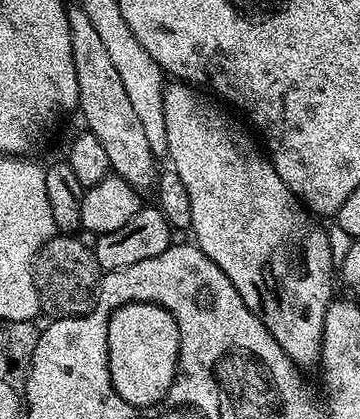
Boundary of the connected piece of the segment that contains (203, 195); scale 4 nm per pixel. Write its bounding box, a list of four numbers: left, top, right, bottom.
[162,81,334,369]

